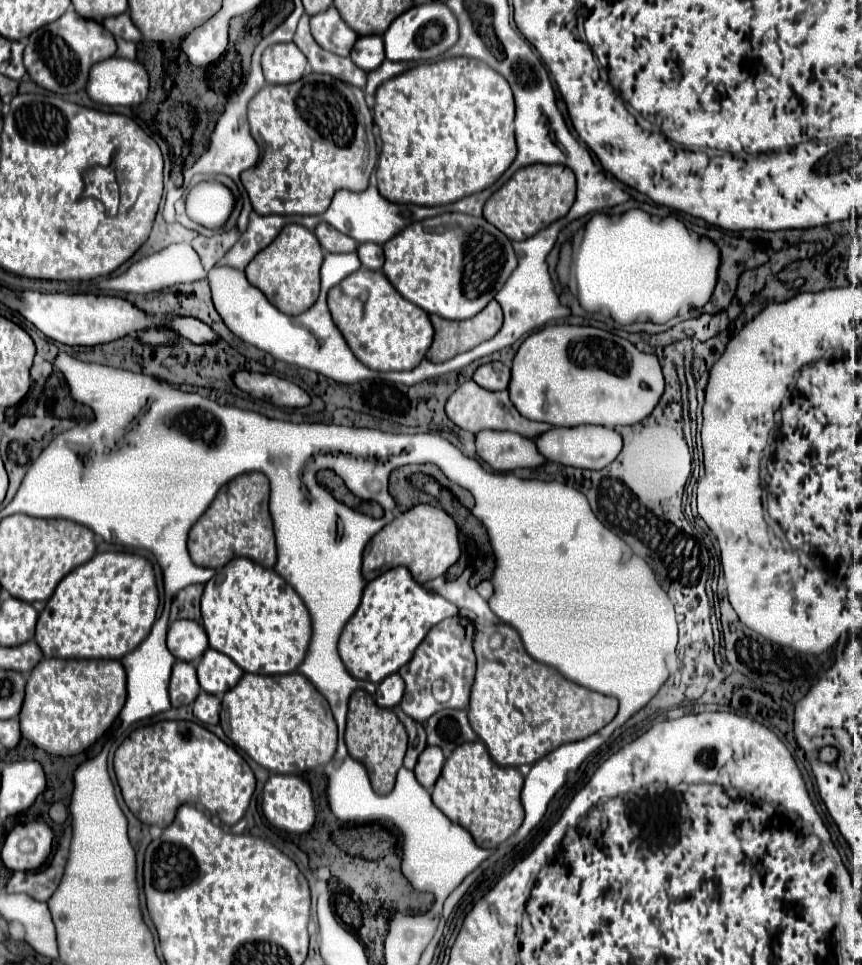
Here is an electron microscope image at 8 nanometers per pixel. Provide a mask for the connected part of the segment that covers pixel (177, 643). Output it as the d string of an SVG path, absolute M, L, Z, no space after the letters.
M179 620L169 626L167 634L169 652L183 662L197 662L209 648L203 626L195 620Z

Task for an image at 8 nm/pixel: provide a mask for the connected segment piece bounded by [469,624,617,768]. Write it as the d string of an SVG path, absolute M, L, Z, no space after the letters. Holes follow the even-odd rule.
M477 626L475 634L477 674L469 702L469 722L475 734L485 742L489 754L499 766L523 766L533 764L561 744L583 740L599 732L617 714L617 700L591 692L575 682L563 678L555 668L533 660L533 674L519 664L529 656L521 644L519 634L507 626ZM501 632L505 644L499 650L489 648L489 636ZM527 682L527 686L523 686Z

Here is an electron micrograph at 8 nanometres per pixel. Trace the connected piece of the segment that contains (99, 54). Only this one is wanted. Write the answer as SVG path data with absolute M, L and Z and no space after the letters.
M73 8L67 10L59 20L35 30L29 36L29 44L23 52L23 64L31 80L55 94L75 94L85 90L89 70L95 62L111 58L117 50L115 38L95 20L81 18Z

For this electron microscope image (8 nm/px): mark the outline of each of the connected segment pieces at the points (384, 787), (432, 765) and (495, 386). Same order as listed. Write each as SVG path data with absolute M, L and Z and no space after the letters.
M355 690L349 702L345 742L349 754L361 764L365 764L373 790L377 794L391 792L395 786L395 774L403 766L403 756L407 750L407 732L395 712L391 708L379 708L371 694L367 694L365 690Z
M427 746L421 756L419 756L419 762L415 766L415 776L419 780L421 786L425 786L427 790L433 788L433 784L437 782L439 774L441 774L441 768L445 764L445 756L443 756L443 750L439 746Z
M489 362L477 368L473 380L485 390L507 390L511 380L511 368L501 362Z

